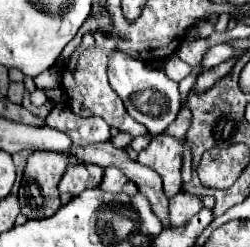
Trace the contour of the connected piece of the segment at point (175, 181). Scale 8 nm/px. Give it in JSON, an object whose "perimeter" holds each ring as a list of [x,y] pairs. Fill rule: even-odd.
{"perimeter":[[[159,134],[153,136],[151,144],[139,152],[137,162],[153,168],[163,178],[163,192],[167,198],[173,198],[181,190],[181,154],[183,154],[183,142]]]}

